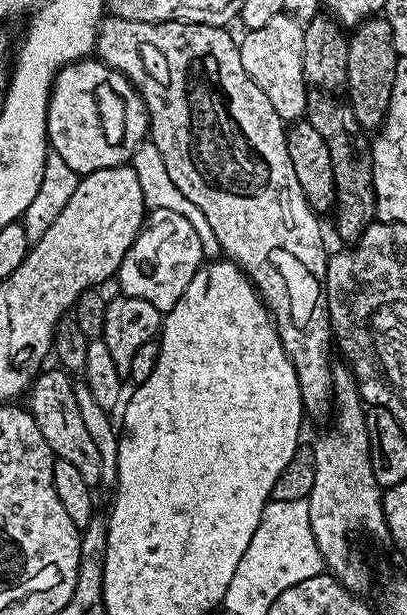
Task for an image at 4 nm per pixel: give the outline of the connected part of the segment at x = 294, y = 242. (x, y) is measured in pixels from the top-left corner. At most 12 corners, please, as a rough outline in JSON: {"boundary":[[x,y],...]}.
{"boundary":[[209,24],[94,53],[333,410],[323,230],[285,123]]}

